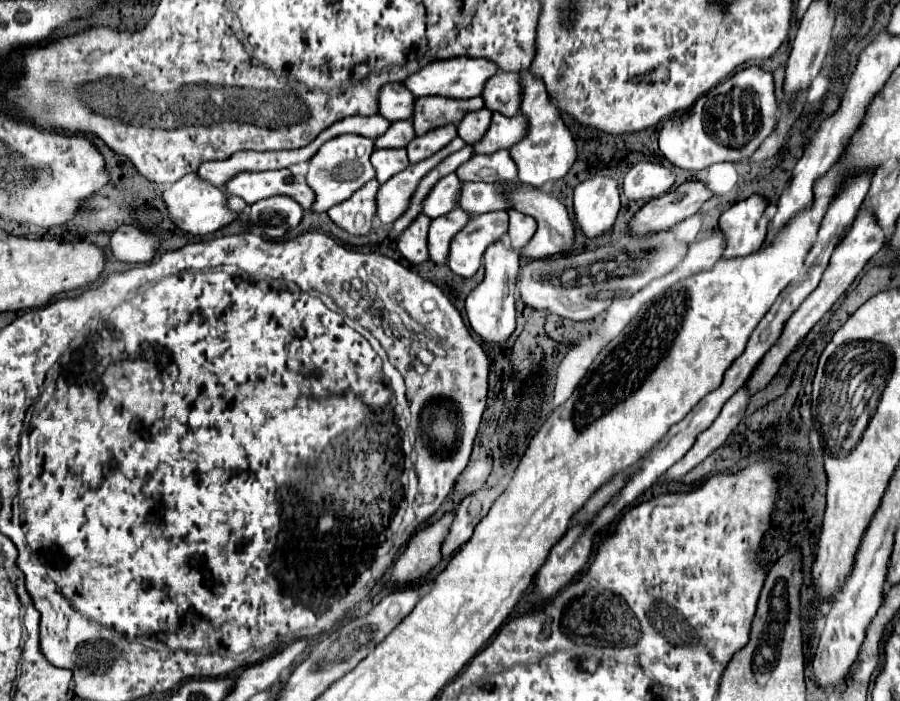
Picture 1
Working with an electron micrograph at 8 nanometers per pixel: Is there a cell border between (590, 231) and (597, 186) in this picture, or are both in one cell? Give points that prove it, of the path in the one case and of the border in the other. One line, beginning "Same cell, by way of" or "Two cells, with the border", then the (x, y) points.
Same cell, by way of (587, 205)

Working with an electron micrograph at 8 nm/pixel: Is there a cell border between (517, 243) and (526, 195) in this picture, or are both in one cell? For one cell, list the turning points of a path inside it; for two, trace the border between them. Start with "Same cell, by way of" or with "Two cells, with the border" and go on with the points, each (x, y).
Two cells, with the border (513, 206), (515, 210), (533, 217), (537, 223), (536, 235), (532, 237), (532, 240), (522, 250), (519, 250)

